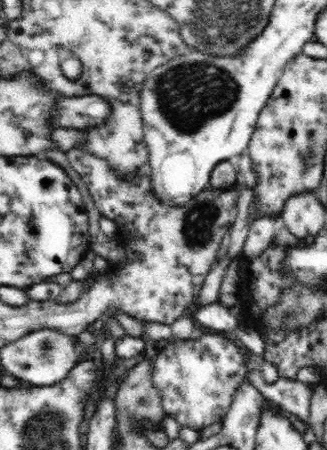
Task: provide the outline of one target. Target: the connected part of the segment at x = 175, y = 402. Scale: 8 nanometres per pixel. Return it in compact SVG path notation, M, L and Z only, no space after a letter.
M222 334L201 335L195 340L172 340L164 348L156 350L152 380L161 394L165 415L175 418L179 426L188 426L197 432L216 422L223 422L237 389L240 388L247 374L247 366L239 350L240 348L231 339Z

